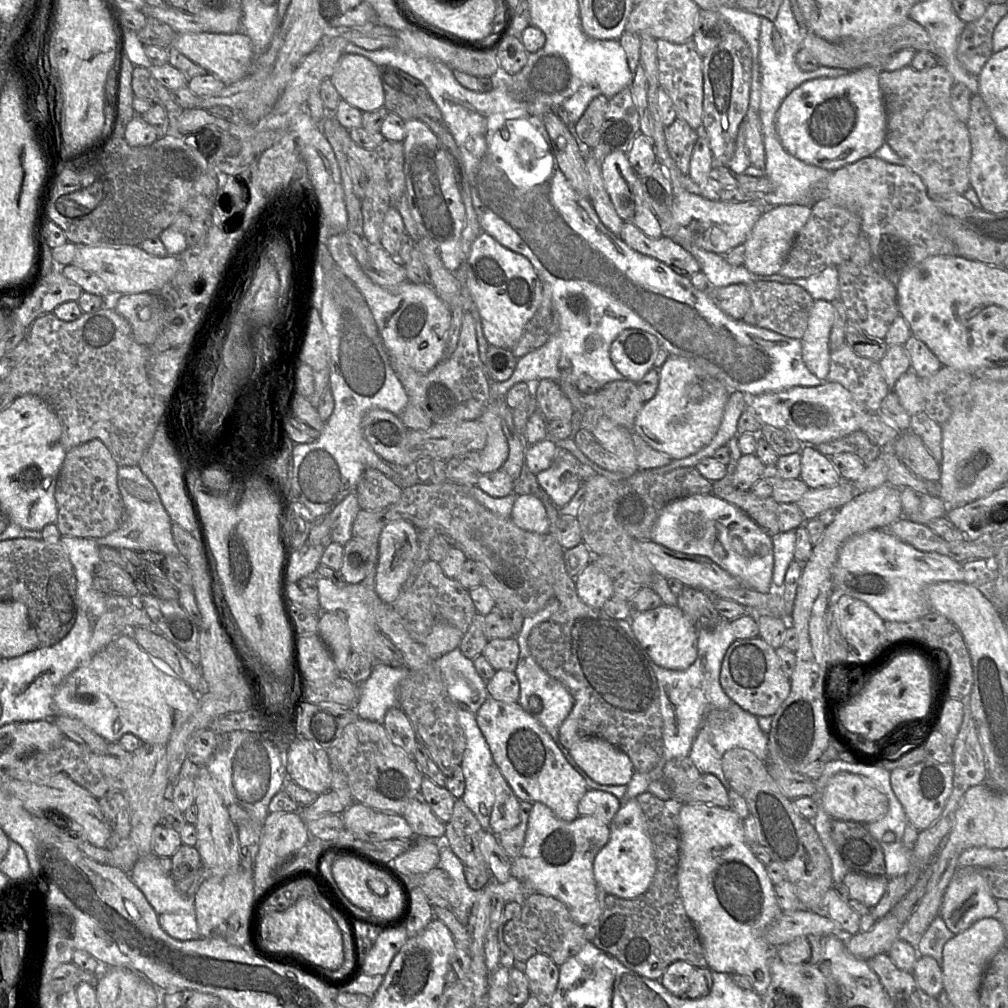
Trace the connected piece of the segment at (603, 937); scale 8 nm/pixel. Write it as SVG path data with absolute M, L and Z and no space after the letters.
M647 791L638 795L636 800L645 816L652 841L656 872L647 891L637 898L625 899L607 894L605 908L591 942L627 968L653 980L660 981L667 967L678 960L686 961L695 968L708 968L700 937L686 914L678 891L682 803L674 799L662 800Z

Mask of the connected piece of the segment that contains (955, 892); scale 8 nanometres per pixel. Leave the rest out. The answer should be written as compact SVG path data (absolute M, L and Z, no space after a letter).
M960 867L944 892L939 917L954 934L980 919L997 916L997 900L978 868L981 867Z

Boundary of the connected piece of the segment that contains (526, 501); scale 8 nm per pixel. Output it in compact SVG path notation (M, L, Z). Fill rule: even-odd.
M517 495L509 517L519 528L536 533L548 530L550 523L543 502L532 495Z

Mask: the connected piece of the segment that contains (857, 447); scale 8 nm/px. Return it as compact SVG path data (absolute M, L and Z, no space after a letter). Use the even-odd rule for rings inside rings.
M863 430L816 446L820 453L828 457L845 452L855 454L863 461L866 468L880 455L880 448Z

